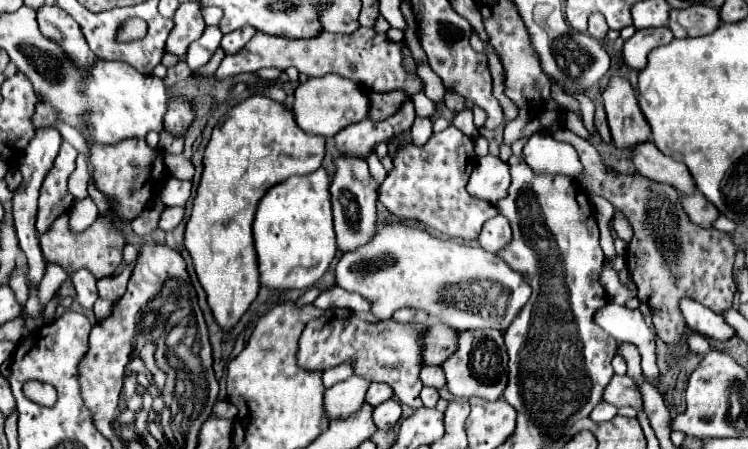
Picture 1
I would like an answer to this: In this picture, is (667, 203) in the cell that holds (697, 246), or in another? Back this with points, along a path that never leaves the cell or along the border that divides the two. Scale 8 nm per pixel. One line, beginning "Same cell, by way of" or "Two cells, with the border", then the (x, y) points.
Same cell, by way of (696, 248), (684, 245)

